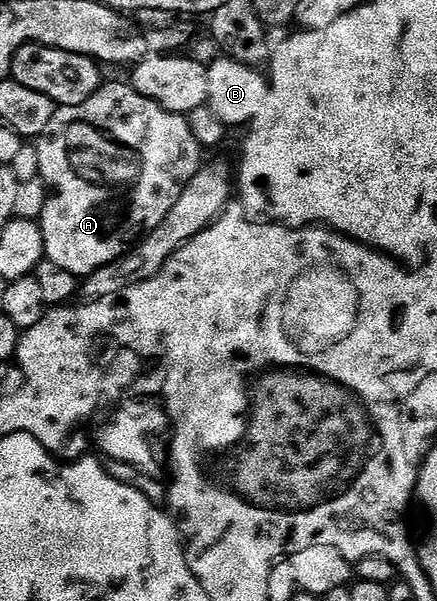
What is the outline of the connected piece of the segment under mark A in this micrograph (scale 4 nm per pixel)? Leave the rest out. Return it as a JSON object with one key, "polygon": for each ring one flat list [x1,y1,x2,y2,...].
{"polygon":[[122,81,122,83,103,82,102,87,96,93,92,93,92,97,88,97,88,101,84,101,80,105,72,105,70,108,74,110,74,135,68,131,66,137,68,137,68,141,74,141,74,143,68,143,68,145,74,145,74,175,72,175,72,167,70,167,70,163,66,161,66,155,64,155,64,143,66,143,64,135,58,135,58,133,62,133,62,129,66,125,66,115,68,115,66,107,58,107,55,110,52,121,48,121,48,129,44,129,44,133,38,136,36,140,39,171,37,171,37,174,49,191,46,204,42,210,40,226,44,233,46,259,60,265,60,269,68,269,68,273,85,277,96,273,96,269,117,261,120,256,126,254,128,245,137,244,148,232,156,229,156,225,160,225,160,221,164,221,164,217,168,217,168,213,172,213,172,205,176,205,176,201,180,201,180,193,184,193,188,181,192,181,192,177,196,174,198,168,202,166,204,149,196,141,196,137,192,137,192,129,188,129,186,116,172,113,168,109,164,109,156,101,136,93,136,89,126,81]]}

